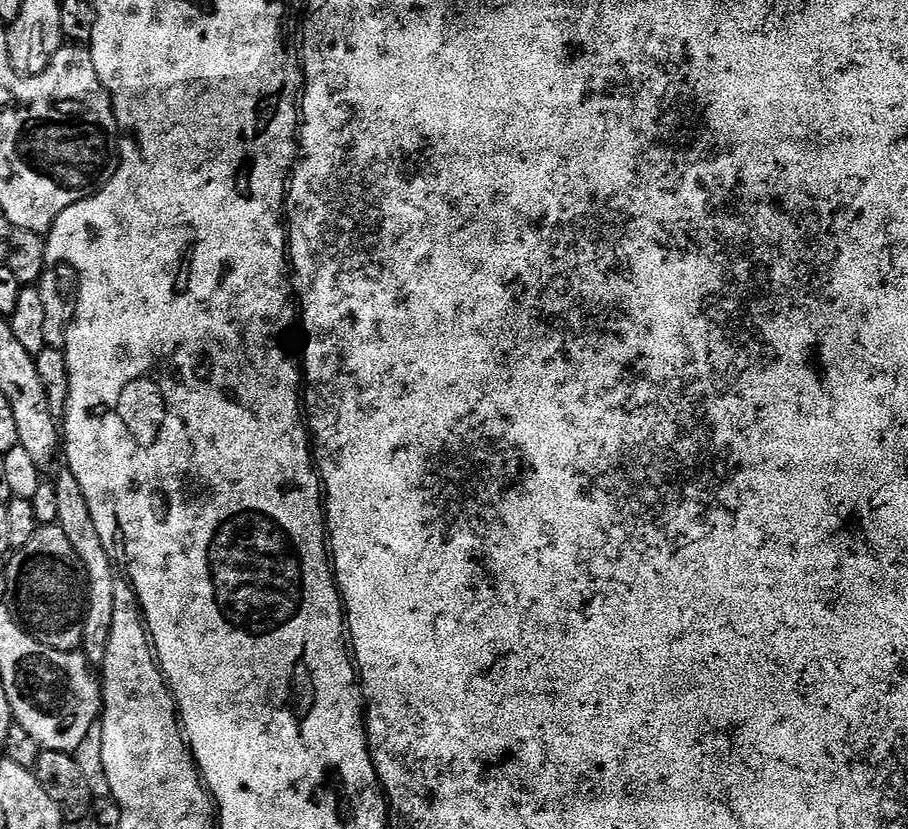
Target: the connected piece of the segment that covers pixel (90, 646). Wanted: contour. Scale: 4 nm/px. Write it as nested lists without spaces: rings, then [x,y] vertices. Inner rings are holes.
[[[69,470],[62,471],[60,477],[54,480],[58,496],[58,516],[56,524],[70,538],[70,546],[74,546],[74,554],[82,558],[84,573],[88,576],[88,611],[84,613],[84,642],[82,651],[93,666],[103,665],[106,658],[106,650],[110,646],[110,630],[114,626],[114,574],[112,563],[106,554],[106,546],[102,546],[102,537],[98,535],[98,526],[94,526],[94,518],[90,516],[90,506],[86,502],[86,494],[82,494],[82,486],[78,484],[78,478]]]

